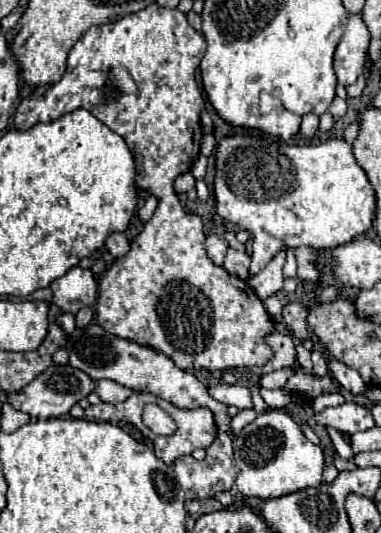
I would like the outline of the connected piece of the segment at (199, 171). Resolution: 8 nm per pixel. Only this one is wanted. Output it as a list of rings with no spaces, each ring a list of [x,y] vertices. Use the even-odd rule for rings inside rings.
[[[202,154],[198,156],[191,167],[191,174],[196,180],[205,180],[208,158]]]

